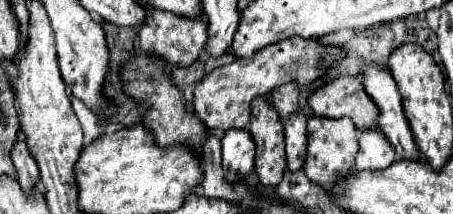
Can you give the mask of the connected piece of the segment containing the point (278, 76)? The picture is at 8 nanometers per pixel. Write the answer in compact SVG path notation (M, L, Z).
M290 37L284 41L278 41L270 47L264 47L262 51L256 51L248 59L236 59L232 65L224 65L214 69L212 73L204 75L194 85L194 115L208 125L208 129L228 131L228 129L242 129L250 121L250 103L258 95L268 95L272 89L298 81L298 83L310 83L318 77L322 77L336 59L340 59L344 53L338 47L332 45L320 45L316 39L298 39Z

